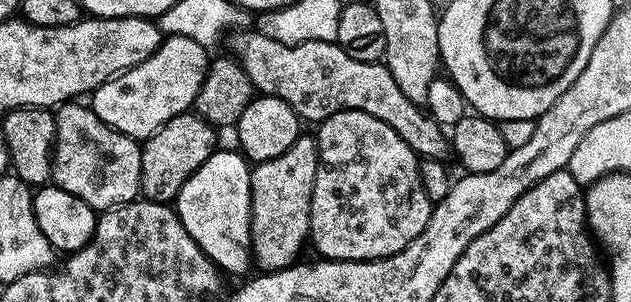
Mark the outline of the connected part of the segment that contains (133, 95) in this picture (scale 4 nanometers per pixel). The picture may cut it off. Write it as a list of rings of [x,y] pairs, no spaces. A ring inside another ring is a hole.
[[[167,36],[160,48],[144,63],[126,69],[95,89],[88,104],[108,127],[135,139],[152,136],[168,119],[187,112],[204,83],[206,68],[212,60],[207,46],[196,39]]]

